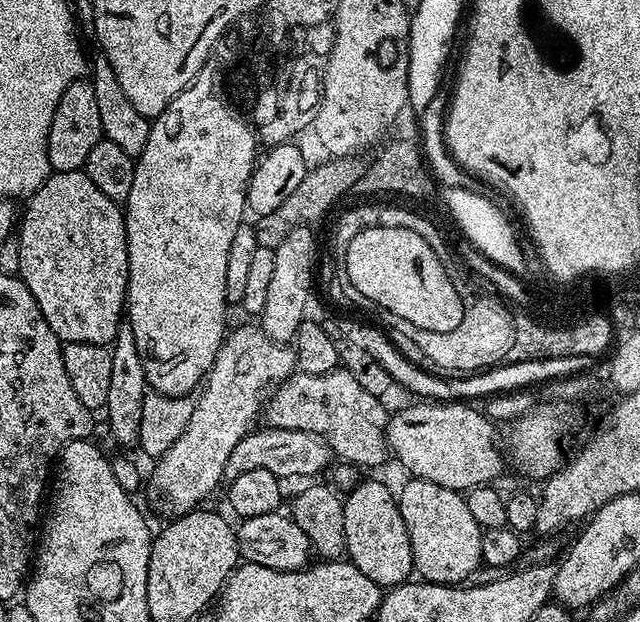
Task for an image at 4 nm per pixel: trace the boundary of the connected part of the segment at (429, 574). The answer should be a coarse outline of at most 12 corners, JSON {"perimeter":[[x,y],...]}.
{"perimeter":[[415,478],[399,489],[415,575],[460,586],[482,564],[467,499]]}

